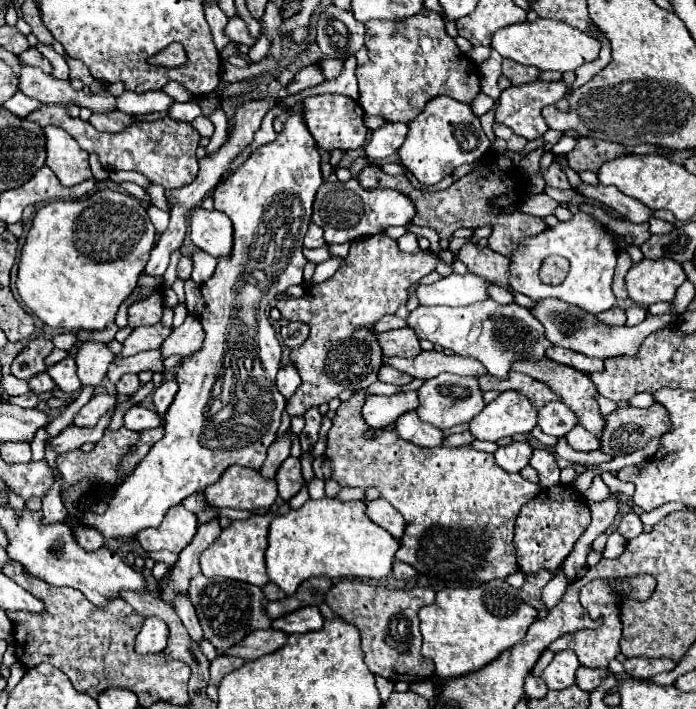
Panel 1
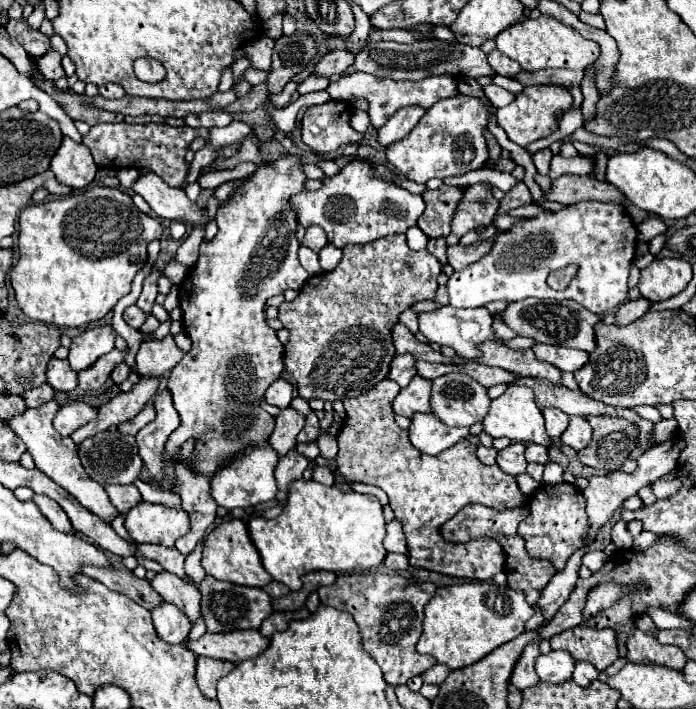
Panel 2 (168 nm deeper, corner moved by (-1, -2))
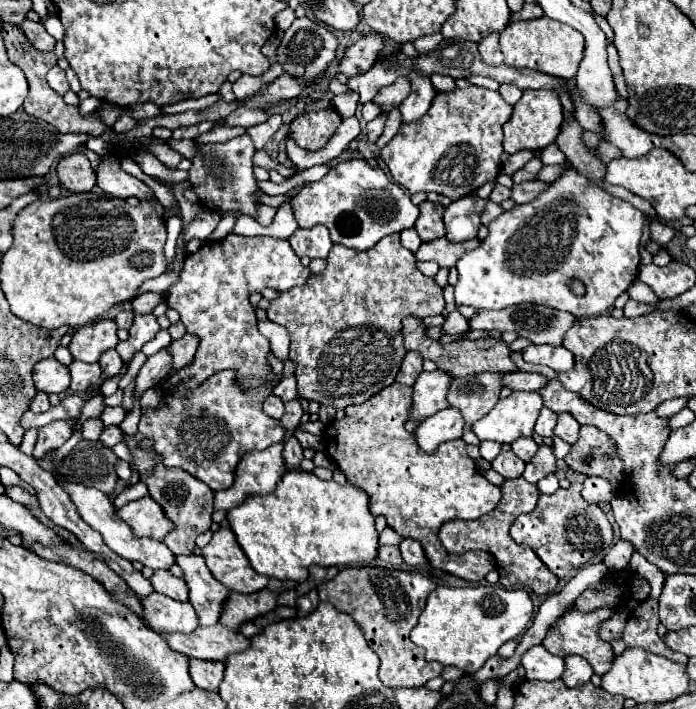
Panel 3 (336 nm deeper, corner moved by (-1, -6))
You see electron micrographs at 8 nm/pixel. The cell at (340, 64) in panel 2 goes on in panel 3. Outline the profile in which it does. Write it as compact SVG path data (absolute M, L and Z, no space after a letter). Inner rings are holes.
M368 34L368 36L360 38L356 44L352 44L346 50L344 60L340 62L340 72L350 78L368 72L384 46L386 46L386 42L384 42L384 36L380 36L380 34Z

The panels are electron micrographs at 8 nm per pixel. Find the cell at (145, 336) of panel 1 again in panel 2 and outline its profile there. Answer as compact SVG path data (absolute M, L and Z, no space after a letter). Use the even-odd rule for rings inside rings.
M114 348L112 352L100 356L100 360L94 366L90 366L88 370L78 372L78 386L84 392L90 392L90 394L102 392L110 374L112 374L112 370L116 368L116 364L122 364L126 360L128 352L130 352L130 348L126 348L126 350Z

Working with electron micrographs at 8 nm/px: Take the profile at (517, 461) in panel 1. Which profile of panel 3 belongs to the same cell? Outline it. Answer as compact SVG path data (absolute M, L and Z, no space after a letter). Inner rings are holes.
M510 450L510 452L502 452L492 460L492 470L496 470L500 476L504 478L518 478L524 472L524 462Z

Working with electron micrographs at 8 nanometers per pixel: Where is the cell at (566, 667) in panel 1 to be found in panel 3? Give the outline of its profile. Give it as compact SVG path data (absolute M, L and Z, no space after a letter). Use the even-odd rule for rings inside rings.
M542 644L530 648L520 660L528 680L556 680L564 672L564 660L552 656Z

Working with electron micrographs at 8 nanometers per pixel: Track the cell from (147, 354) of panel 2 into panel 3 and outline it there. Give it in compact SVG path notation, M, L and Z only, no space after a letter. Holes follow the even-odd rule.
M184 334L180 340L174 340L168 348L170 348L170 354L174 358L174 370L180 370L184 368L192 358L194 358L194 352L198 348L198 336L196 334Z

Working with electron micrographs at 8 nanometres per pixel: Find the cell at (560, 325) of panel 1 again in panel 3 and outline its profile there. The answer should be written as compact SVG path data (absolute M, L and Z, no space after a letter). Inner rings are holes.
M518 304L516 308L504 308L500 312L484 312L484 310L476 310L476 314L468 320L472 330L514 330L518 332L522 338L532 340L532 344L554 344L554 346L562 346L562 336L566 334L566 330L576 322L576 318L568 312L562 310L554 310L548 306L538 306L538 304Z

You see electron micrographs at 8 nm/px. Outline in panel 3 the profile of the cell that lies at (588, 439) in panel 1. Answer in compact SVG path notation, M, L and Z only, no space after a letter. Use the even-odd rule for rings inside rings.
M568 412L558 414L558 422L554 426L554 434L558 438L562 438L568 444L574 444L578 438L578 430L580 430L580 424L576 422L576 418L572 414L568 414Z

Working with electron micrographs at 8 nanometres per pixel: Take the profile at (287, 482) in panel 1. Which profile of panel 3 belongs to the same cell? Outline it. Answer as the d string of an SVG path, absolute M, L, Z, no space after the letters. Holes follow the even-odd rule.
M296 436L288 438L288 440L284 442L284 460L286 460L286 468L288 468L288 470L298 468L298 464L300 464L302 458L304 458L304 456L302 456L302 446L300 446L300 442L296 440Z

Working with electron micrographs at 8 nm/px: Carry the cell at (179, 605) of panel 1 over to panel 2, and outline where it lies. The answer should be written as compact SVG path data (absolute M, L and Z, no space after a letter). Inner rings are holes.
M160 572L150 584L166 602L176 604L176 608L180 608L188 620L196 624L200 618L200 592L192 582L186 582L172 572Z

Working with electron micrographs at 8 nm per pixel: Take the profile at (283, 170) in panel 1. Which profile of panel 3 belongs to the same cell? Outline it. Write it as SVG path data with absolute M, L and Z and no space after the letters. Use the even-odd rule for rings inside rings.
M228 234L218 242L204 242L194 254L188 254L180 270L178 282L174 282L166 292L164 300L168 308L180 314L186 330L200 336L200 346L190 366L178 370L170 380L170 388L196 388L208 376L218 370L234 368L246 384L258 386L266 380L270 364L266 360L270 352L270 342L258 332L256 314L248 302L250 292L262 288L290 290L292 286L302 286L310 276L310 268L302 266L296 252L286 240L270 236L236 236Z

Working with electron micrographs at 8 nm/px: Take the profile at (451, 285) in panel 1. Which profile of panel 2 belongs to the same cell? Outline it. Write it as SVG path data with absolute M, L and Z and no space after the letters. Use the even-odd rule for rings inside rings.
M594 200L522 220L494 242L488 256L448 278L450 304L454 308L478 308L492 300L518 302L532 296L540 300L574 300L604 316L604 312L614 312L628 296L626 280L636 252L636 236L636 226L622 206ZM568 264L578 264L570 286L562 292L552 290L546 284L548 274Z

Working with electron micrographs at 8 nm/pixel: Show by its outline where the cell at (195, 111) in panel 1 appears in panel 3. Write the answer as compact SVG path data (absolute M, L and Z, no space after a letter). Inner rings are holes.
M240 106L238 110L234 110L230 116L226 116L226 122L224 124L230 124L230 126L244 126L244 128L250 128L254 124L262 124L268 120L268 112L254 112L252 108L244 108Z

